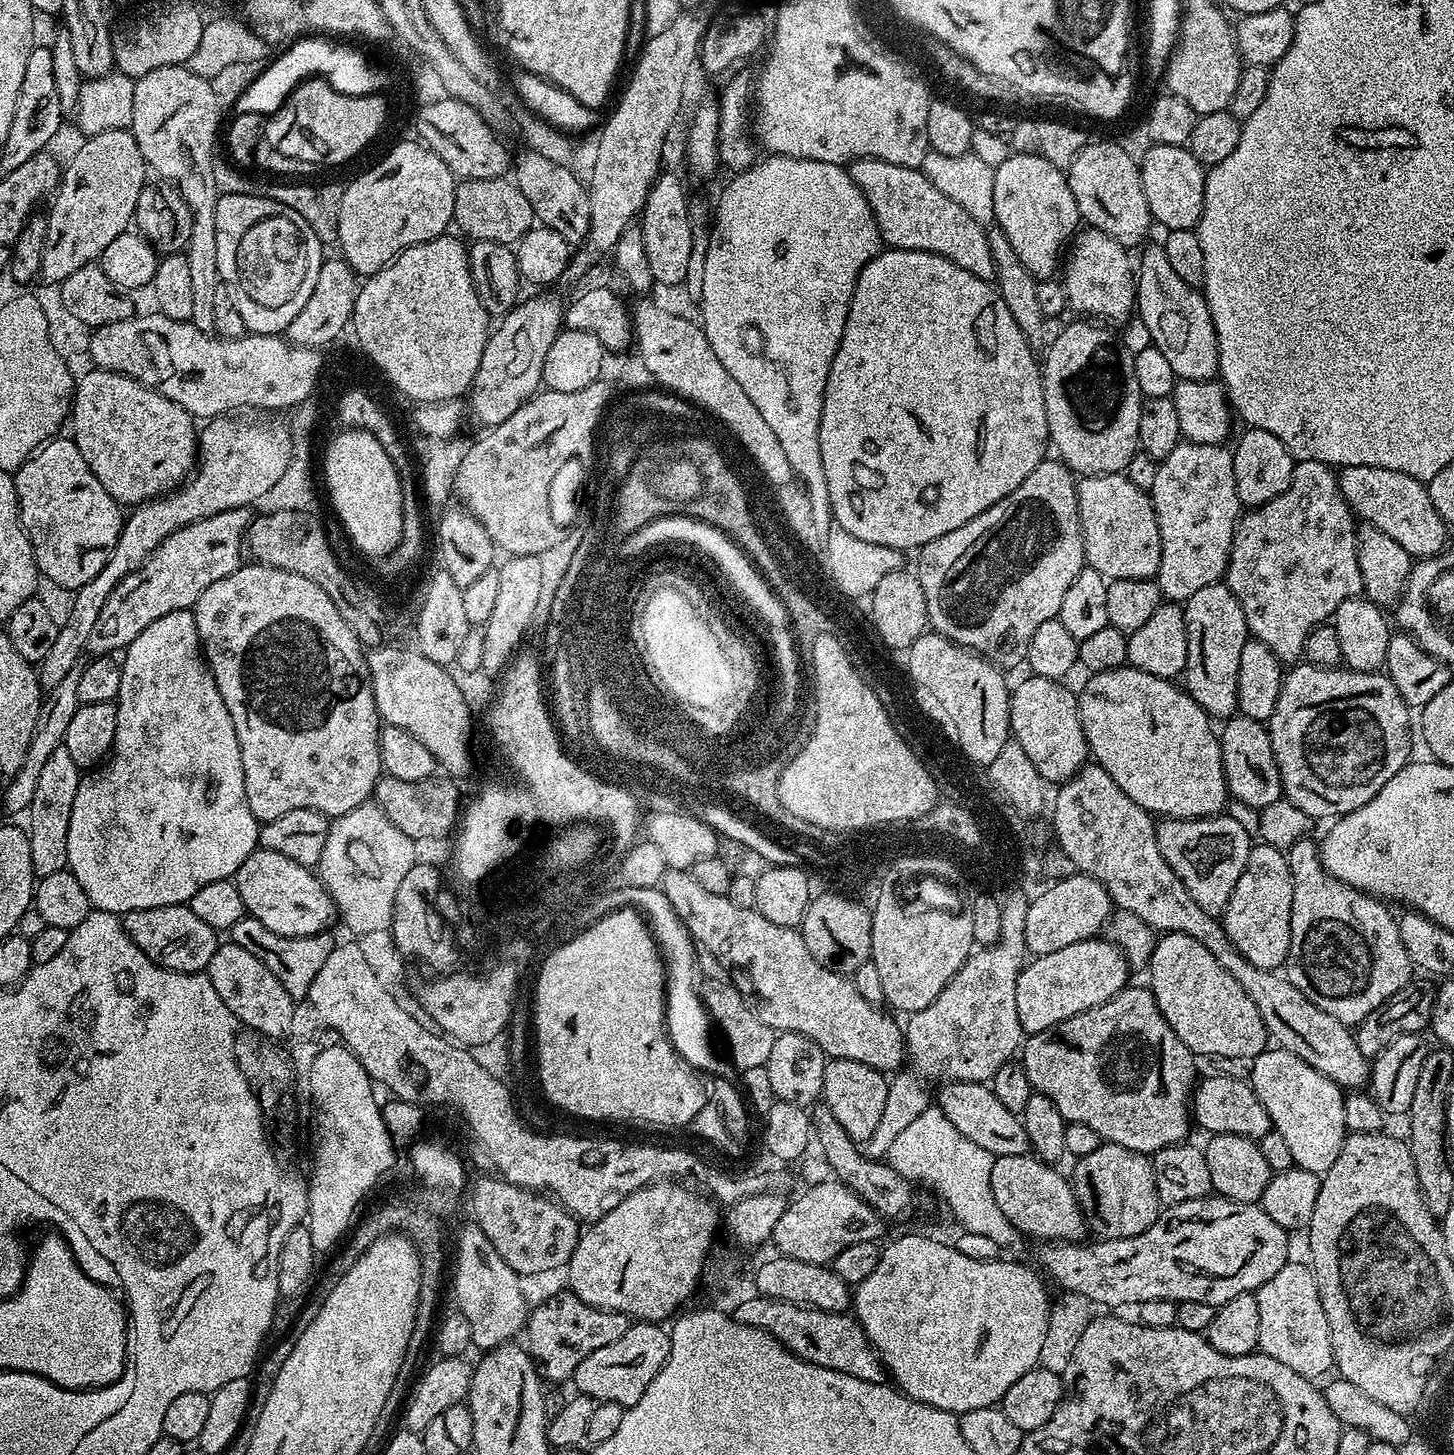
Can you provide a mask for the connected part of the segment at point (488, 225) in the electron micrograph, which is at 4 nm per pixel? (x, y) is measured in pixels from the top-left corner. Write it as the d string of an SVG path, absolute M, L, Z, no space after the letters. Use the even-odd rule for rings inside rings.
M502 176L460 180L454 194L452 218L455 227L460 227L469 241L498 242L509 246L519 244L522 237L537 223L534 210L530 210L530 202L526 202L526 194L518 190L515 182Z

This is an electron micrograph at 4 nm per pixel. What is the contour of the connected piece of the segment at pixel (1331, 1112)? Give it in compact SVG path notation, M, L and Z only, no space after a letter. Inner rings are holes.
M1279 1046L1252 1057L1250 1083L1262 1106L1266 1106L1274 1131L1282 1134L1282 1139L1289 1144L1295 1167L1317 1174L1328 1172L1342 1150L1346 1135L1345 1093L1340 1085L1302 1062L1298 1054L1290 1054Z

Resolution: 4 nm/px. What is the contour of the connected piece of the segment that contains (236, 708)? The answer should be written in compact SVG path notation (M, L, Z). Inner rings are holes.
M255 562L241 563L234 574L226 574L226 578L218 578L211 586L206 586L194 606L198 638L204 659L212 672L214 682L222 694L222 702L226 702L226 710L230 710L230 718L234 722L234 734L238 734L238 746L242 754L242 774L246 782L246 802L250 802L250 810L258 822L282 818L282 814L290 814L290 810L318 810L329 818L335 818L354 810L360 804L369 803L376 791L376 783L382 775L380 761L380 730L382 721L378 706L374 702L372 681L368 675L368 662L365 649L360 639L350 630L348 623L338 614L338 606L330 602L326 590L310 578L302 578L302 574L287 572L285 568L271 568Z

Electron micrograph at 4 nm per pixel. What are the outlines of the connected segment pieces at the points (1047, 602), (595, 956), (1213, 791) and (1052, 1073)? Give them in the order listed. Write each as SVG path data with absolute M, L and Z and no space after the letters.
M1046 458L1038 467L1030 470L1026 482L1022 482L1022 486L1018 486L1018 490L1006 494L1006 498L1002 498L998 502L994 502L994 506L982 510L982 514L970 518L970 522L966 522L966 526L958 526L958 530L950 530L950 534L942 534L919 549L920 561L914 565L914 571L922 582L922 594L926 594L926 610L931 631L937 632L939 636L945 636L947 640L952 640L962 648L967 648L969 652L975 652L976 655L991 660L1001 669L1009 670L1008 668L1014 667L1015 664L1023 665L1025 663L1030 638L1034 638L1034 630L1038 630L1038 626L1042 626L1042 622L1059 617L1062 598L1066 596L1070 582L1086 567L1082 528L1078 518L1077 483L1077 477L1064 464L1064 461L1059 458Z
M625 906L618 915L606 918L604 924L592 928L592 932L581 934L580 940L568 944L568 948L558 950L556 956L549 956L548 968L544 968L540 975L540 1039L535 1045L535 1055L542 1062L539 1091L554 1107L561 1108L572 1116L581 1116L584 1120L637 1120L640 1124L653 1124L656 1128L680 1128L688 1123L691 1125L708 1103L710 1092L706 1084L704 1088L705 1077L678 1054L668 1036L664 961L643 915Z
M1131 666L1105 672L1094 672L1087 678L1089 680L1081 688L1078 688L1076 705L1091 759L1100 764L1102 770L1106 770L1106 774L1110 774L1110 778L1114 778L1114 782L1118 782L1118 786L1122 786L1122 790L1126 794L1130 794L1130 798L1134 798L1134 802L1138 802L1138 806L1142 806L1146 811L1152 813L1153 817L1169 820L1199 820L1225 811L1224 803L1229 803L1230 797L1222 770L1222 750L1217 729L1214 727L1213 721L1202 710L1202 706L1198 706L1198 702L1194 702L1194 698L1190 698L1190 694L1184 691L1183 687L1176 685L1175 688L1175 683L1172 680L1163 680L1154 674L1146 674Z
M1126 986L1114 998L1074 1014L1074 1018L1031 1033L1022 1044L1022 1063L1033 1089L1054 1102L1065 1122L1083 1122L1091 1126L1101 1141L1151 1154L1189 1139L1190 1101L1198 1083L1198 1057L1170 1030L1170 1022L1162 1018L1152 989L1132 987Z

